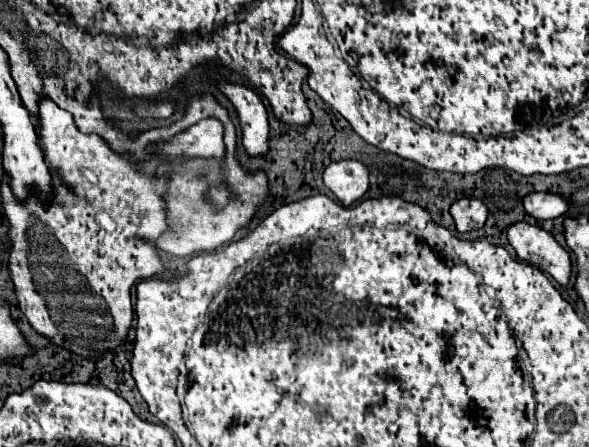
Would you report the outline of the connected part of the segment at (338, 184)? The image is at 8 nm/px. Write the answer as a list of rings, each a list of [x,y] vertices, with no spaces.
[[[335,161],[325,169],[323,181],[343,205],[353,205],[369,189],[369,171],[361,161]]]

